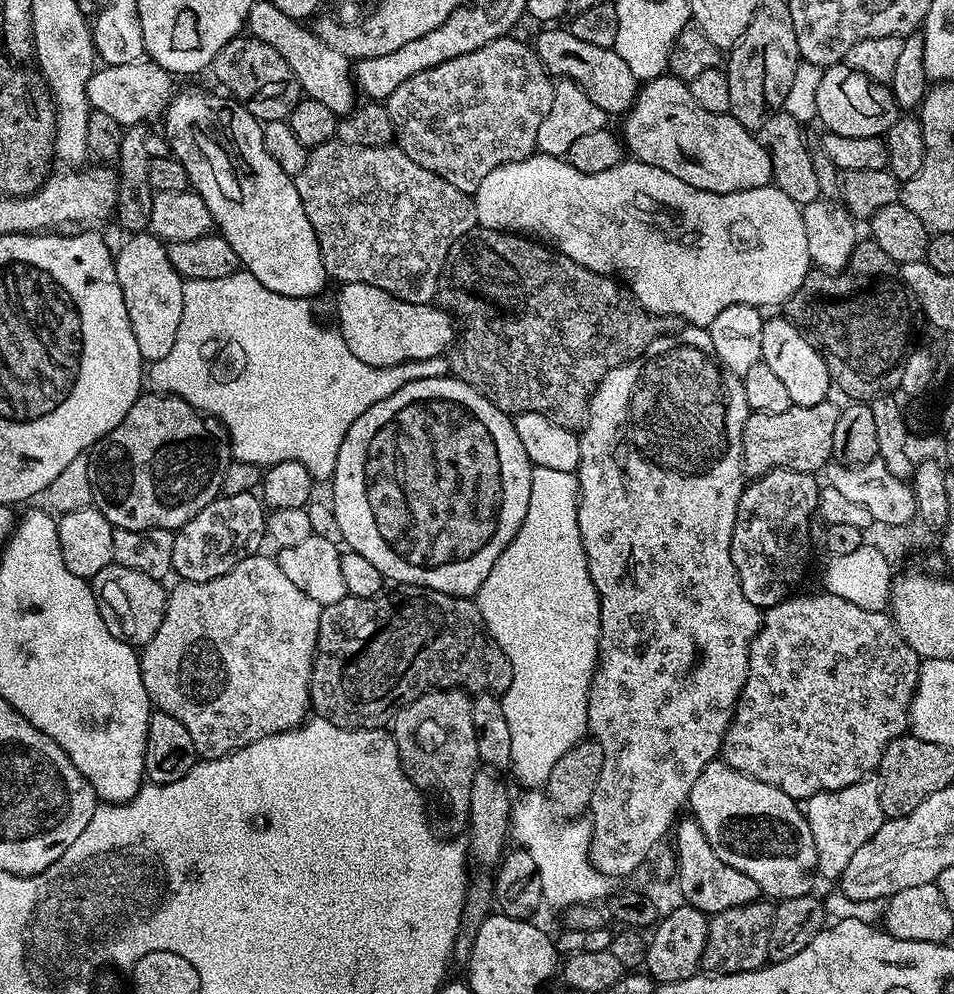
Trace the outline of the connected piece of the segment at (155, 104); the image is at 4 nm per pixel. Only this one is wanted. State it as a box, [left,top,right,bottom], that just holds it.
[86,59,178,126]

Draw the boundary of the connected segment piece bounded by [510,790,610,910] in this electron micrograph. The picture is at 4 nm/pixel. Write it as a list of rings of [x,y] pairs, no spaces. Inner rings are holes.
[[[528,790],[523,793],[525,796],[518,799],[511,805],[511,827],[510,836],[516,839],[521,849],[534,858],[538,869],[538,875],[542,882],[544,900],[552,903],[556,908],[571,910],[577,906],[592,906],[597,902],[603,901],[609,895],[609,877],[602,875],[592,864],[592,825],[587,819],[558,818],[547,795],[540,790]]]

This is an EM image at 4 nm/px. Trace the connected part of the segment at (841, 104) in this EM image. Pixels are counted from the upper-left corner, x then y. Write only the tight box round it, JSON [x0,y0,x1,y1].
[816,62,902,138]

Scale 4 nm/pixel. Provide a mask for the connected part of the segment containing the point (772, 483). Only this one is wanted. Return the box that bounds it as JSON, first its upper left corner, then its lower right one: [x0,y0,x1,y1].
[730,468,822,610]

